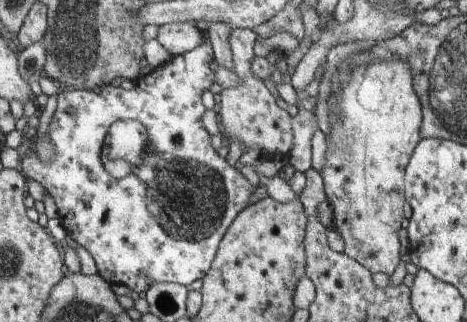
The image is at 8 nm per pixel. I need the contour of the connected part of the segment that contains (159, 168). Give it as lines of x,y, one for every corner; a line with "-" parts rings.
205,39
195,49
178,56
173,56
171,60
165,62
162,66
151,70
148,74
142,75
137,79
137,83
134,83
134,88
131,90
125,90
120,86
105,86
100,93
94,93
92,90
60,88
60,91
56,95
55,111
48,127
48,136
55,152
53,161
43,163
34,154
33,150
27,151
25,156
19,159
21,162
21,173
24,173
25,177
34,179
37,183
40,183
44,191
51,196
53,203
56,205
58,221
66,234
73,241
79,243
81,247
85,248
85,251
93,258
96,265
96,273
110,284
125,285
130,291
137,293
146,291
151,284
159,282
174,282
187,288
191,281
202,279
205,273
208,272
210,268
209,263
212,263
219,243
224,237
224,233
230,227
234,218
251,203
253,187
247,181
245,183
241,181
239,193
225,193
223,191
223,185
221,185
221,179
219,179
217,173
223,175
223,171
227,169
227,160
221,159
215,153
215,149
209,143
209,135
207,135
207,131
203,129
203,123
201,123
201,115
206,110
201,102
201,95
203,95
203,91
205,90
214,89
213,71
209,67
213,59
212,46

